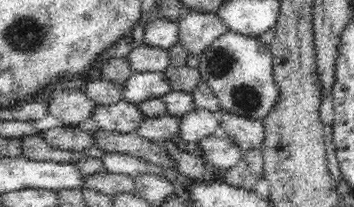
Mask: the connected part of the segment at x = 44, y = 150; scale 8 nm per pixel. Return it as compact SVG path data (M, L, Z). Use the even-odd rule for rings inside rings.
M27 136L27 138L23 138L21 147L23 147L23 155L27 159L40 162L48 161L75 165L88 157L88 155L84 155L84 152L69 152L53 148L46 144L41 136Z

